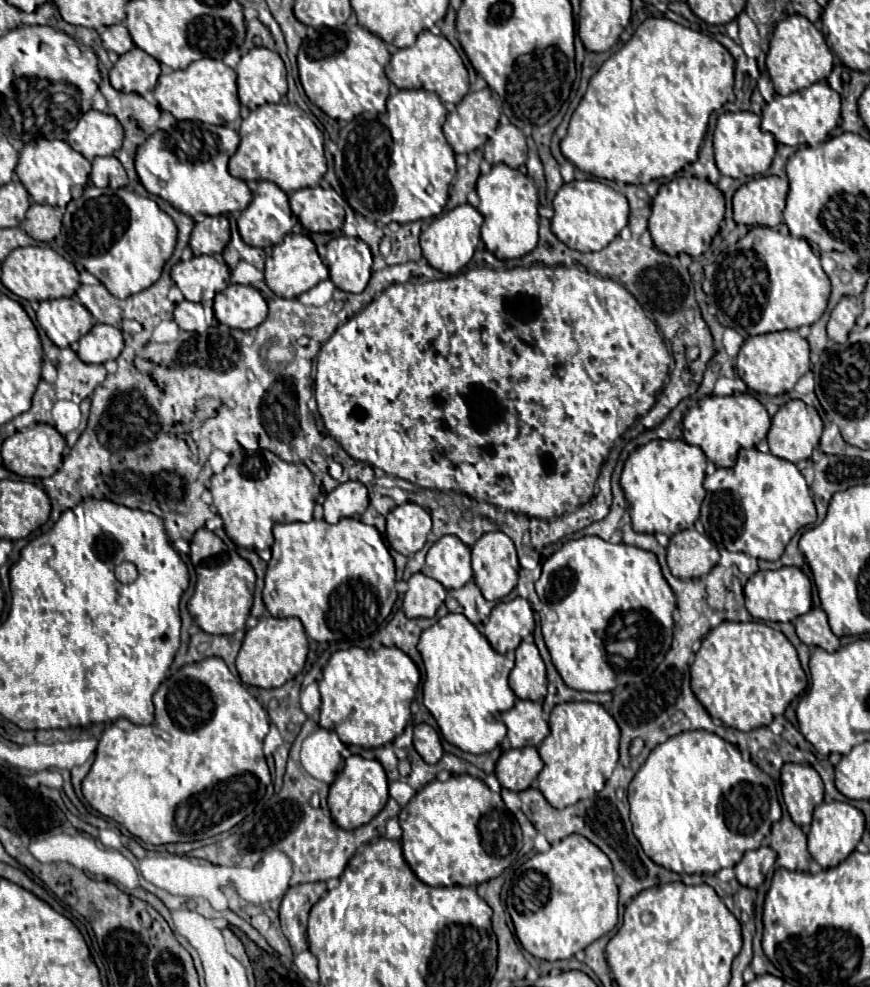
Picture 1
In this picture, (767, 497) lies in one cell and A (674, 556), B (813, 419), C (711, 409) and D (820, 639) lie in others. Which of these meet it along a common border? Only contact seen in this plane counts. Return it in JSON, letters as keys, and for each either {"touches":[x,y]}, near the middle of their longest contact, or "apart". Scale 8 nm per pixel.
{"A":{"touches":[712,541]},"B":{"touches":[782,458]},"C":{"touches":[736,457]},"D":"apart"}

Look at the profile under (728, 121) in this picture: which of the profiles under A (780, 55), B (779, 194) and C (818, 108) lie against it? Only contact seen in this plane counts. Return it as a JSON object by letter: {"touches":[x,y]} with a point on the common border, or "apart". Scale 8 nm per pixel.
{"A":"apart","B":{"touches":[753,177]},"C":{"touches":[766,132]}}

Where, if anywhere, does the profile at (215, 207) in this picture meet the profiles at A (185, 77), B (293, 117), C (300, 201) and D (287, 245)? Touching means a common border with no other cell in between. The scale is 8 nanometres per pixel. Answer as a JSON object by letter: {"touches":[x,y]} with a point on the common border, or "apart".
{"A":{"touches":[212,124]},"B":{"touches":[229,159]},"C":"apart","D":"apart"}

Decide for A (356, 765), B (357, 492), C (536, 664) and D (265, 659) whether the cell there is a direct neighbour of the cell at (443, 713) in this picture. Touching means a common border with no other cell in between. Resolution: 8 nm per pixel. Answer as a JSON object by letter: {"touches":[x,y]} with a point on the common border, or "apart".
{"A":"apart","B":"apart","C":{"touches":[508,678]},"D":"apart"}

